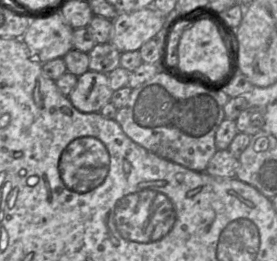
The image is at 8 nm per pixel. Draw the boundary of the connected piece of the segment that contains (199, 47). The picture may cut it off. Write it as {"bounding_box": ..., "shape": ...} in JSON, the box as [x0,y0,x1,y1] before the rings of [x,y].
{"bounding_box":[178,19,230,79],"shape":[[[205,19],[186,30],[180,38],[178,62],[179,67],[184,71],[202,72],[211,79],[223,79],[229,70],[230,59],[219,26],[215,22]]]}

